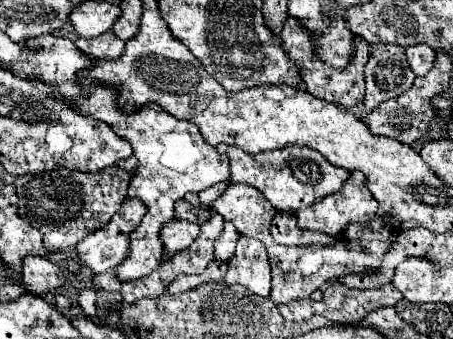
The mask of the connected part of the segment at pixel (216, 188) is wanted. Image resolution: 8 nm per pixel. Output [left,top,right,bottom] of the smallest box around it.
[199,183,225,207]

